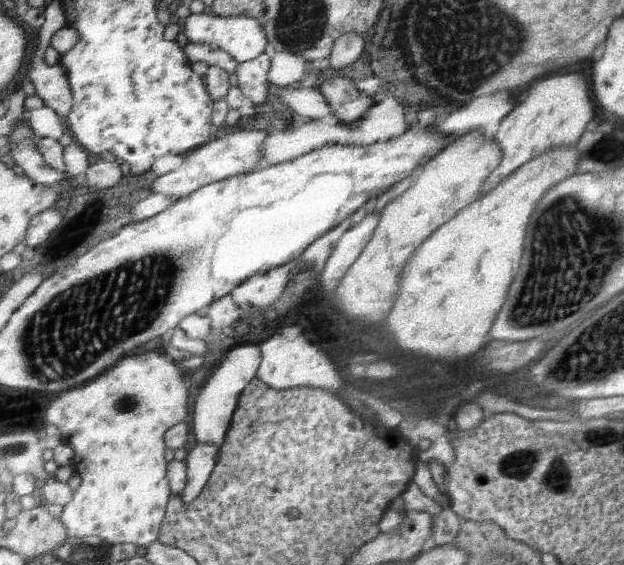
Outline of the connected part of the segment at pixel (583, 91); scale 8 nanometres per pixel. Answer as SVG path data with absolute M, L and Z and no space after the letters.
M561 74L549 76L541 82L534 82L529 95L502 119L493 138L504 154L495 172L484 182L480 194L491 192L497 185L507 180L517 169L535 157L547 153L549 149L573 147L586 131L587 122L593 118L593 104L587 92L587 84L581 74Z

